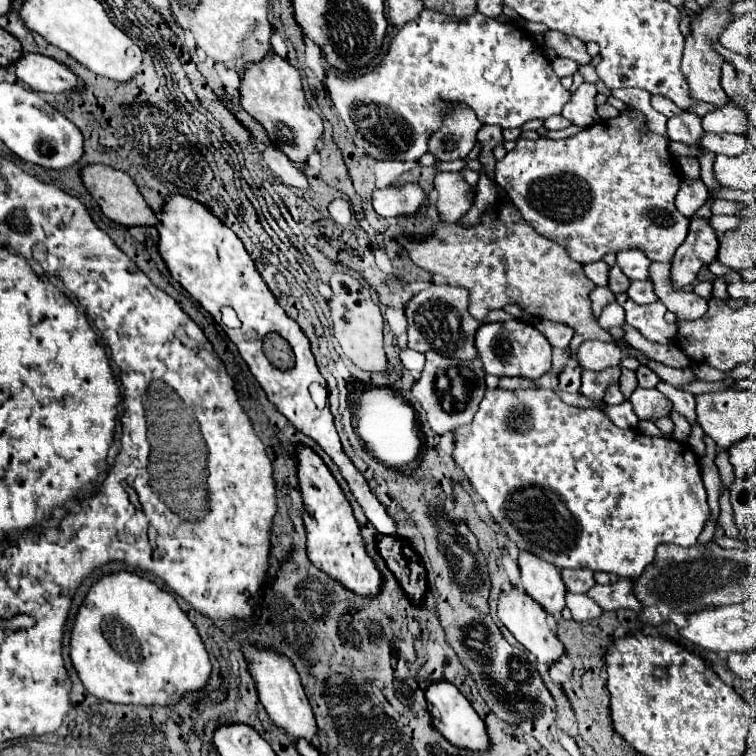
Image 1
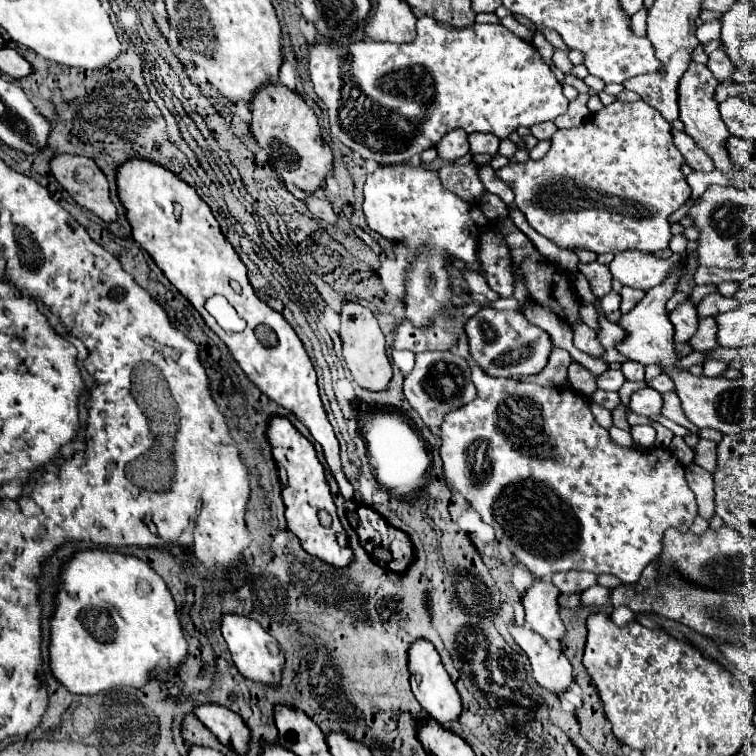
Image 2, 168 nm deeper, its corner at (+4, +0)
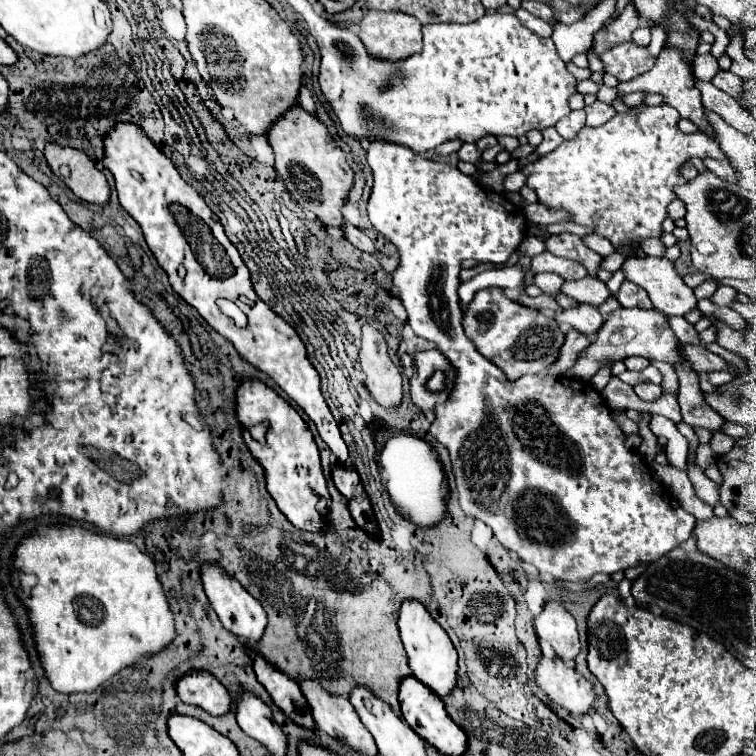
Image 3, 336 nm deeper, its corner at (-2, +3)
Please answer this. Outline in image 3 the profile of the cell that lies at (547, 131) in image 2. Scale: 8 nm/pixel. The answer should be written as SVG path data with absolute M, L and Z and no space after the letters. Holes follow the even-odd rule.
M547 128L547 130L543 130L543 142L537 146L537 154L539 156L545 156L545 154L549 154L551 150L555 150L559 144L563 142L563 138L557 134L557 130L555 128Z

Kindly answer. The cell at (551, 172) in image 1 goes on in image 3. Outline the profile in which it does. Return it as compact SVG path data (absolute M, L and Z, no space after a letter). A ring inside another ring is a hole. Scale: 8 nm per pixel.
M633 106L631 114L617 114L599 128L583 128L573 142L563 142L551 154L521 168L527 174L527 186L535 188L539 202L551 208L565 208L581 226L593 228L597 234L611 240L617 248L621 244L639 246L649 236L661 236L661 222L667 218L667 206L675 200L673 186L685 182L679 176L679 166L697 156L726 160L721 146L705 134L683 134L677 128L679 114L671 106Z

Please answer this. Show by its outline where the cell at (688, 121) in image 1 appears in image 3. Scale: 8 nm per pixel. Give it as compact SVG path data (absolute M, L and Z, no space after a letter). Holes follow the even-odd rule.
M705 158L703 162L705 162L705 166L707 166L709 170L713 170L719 178L727 180L729 184L737 184L737 182L739 182L737 170L735 170L729 162L725 162L725 160L711 160L711 158Z

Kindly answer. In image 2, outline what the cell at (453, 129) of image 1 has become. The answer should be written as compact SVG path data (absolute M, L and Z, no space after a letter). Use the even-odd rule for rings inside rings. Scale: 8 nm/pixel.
M453 129L435 145L435 149L443 161L449 161L449 163L457 161L465 153L469 153L467 133L463 129Z

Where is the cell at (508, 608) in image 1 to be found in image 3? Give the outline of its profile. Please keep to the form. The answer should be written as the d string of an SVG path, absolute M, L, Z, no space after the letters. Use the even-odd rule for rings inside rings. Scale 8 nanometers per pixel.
M541 658L533 678L547 696L569 714L583 716L595 708L591 682L587 682L575 668L559 662L559 658Z

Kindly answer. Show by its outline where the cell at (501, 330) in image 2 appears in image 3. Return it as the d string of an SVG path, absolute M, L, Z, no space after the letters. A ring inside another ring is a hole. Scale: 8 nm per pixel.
M503 288L479 290L469 302L461 324L477 350L495 366L499 366L509 380L517 380L525 374L545 372L559 358L559 350L565 342L565 336L555 320L511 300L505 296Z

